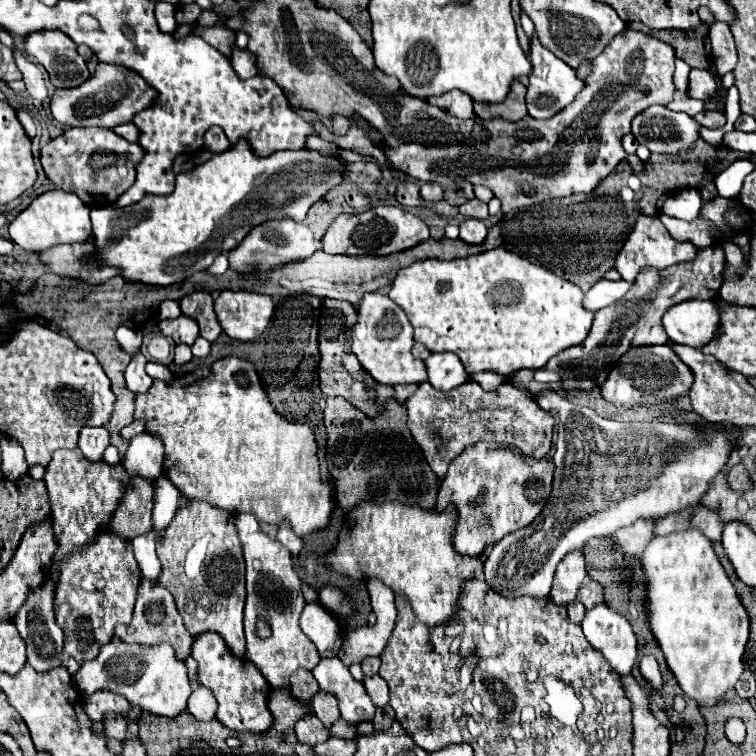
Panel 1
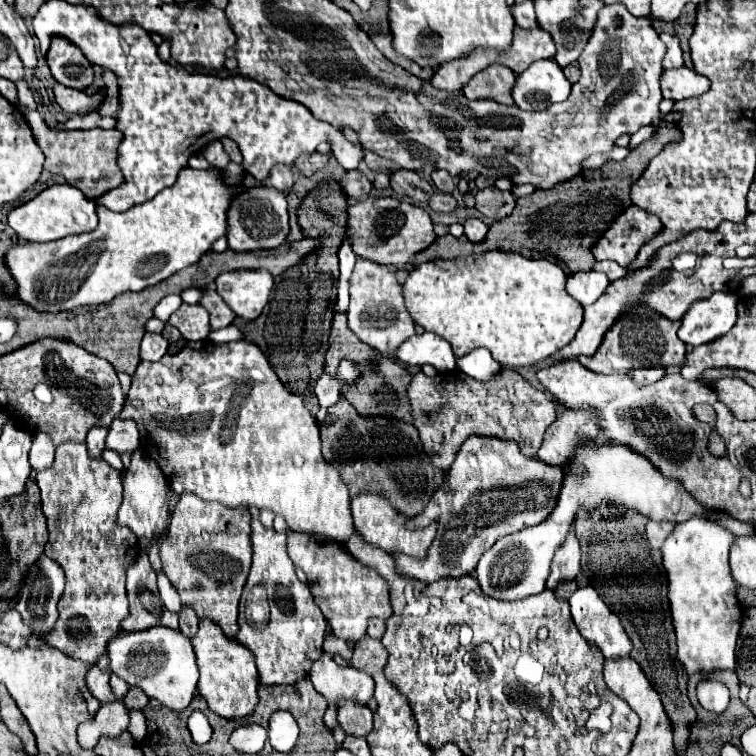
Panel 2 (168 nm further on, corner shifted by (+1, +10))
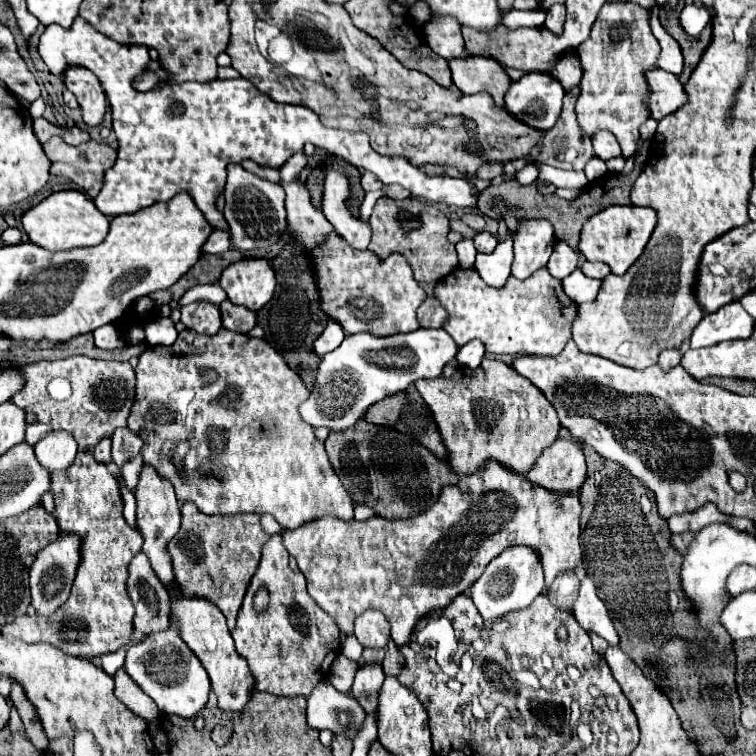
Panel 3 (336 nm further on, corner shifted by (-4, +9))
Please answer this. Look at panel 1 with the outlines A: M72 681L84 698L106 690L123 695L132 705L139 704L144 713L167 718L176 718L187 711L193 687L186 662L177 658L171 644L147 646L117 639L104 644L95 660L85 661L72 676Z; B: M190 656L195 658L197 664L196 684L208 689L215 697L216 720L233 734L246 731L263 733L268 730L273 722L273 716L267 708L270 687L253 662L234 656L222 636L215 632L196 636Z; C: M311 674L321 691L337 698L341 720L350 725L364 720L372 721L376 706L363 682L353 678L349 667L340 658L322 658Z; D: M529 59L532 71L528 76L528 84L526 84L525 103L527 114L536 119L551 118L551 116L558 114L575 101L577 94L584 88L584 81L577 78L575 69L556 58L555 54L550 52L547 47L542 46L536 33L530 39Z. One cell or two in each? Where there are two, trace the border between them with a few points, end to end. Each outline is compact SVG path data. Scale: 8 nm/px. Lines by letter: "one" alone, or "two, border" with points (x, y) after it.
A: one
B: one
C: one
D: one

